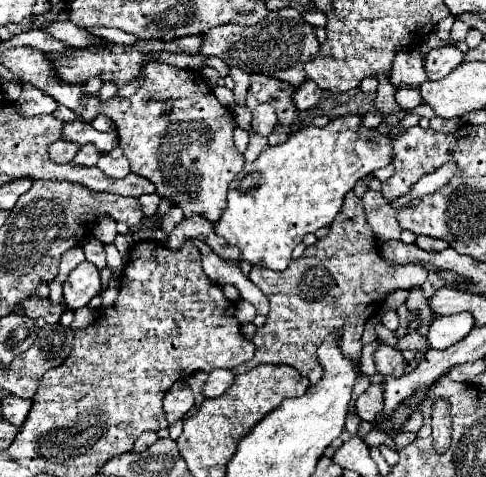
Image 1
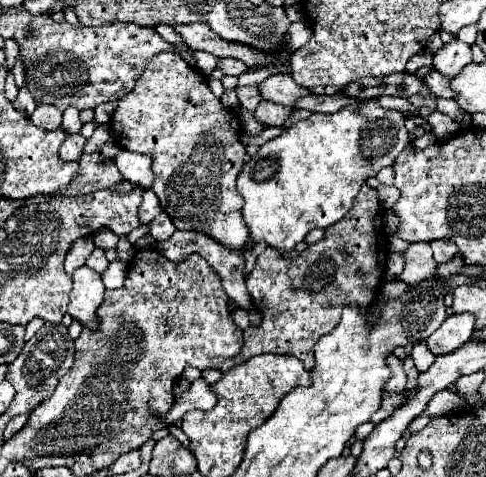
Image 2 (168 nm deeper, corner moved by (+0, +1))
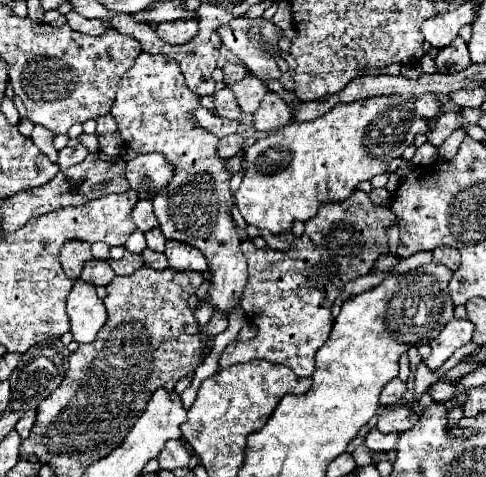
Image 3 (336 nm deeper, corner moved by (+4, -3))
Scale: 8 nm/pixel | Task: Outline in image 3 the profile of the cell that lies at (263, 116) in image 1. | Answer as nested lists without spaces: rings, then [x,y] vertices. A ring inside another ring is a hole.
[[[268,92],[260,102],[258,112],[254,114],[254,126],[256,130],[266,130],[266,132],[280,130],[290,122],[290,118],[292,118],[290,106],[276,92]]]

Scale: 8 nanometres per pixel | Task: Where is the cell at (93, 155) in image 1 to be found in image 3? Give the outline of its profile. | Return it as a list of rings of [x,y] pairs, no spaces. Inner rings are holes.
[[[106,112],[106,114],[102,114],[98,120],[98,128],[96,128],[96,134],[108,134],[108,132],[114,132],[116,130],[116,126],[118,126],[118,122],[116,122],[116,118],[110,114],[110,112]]]

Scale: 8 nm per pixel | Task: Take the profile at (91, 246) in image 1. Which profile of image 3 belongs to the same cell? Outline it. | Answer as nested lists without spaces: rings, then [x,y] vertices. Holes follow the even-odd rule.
[[[92,258],[90,262],[86,262],[86,266],[80,274],[80,280],[90,282],[94,286],[108,286],[114,276],[116,274],[114,274],[114,270],[110,268],[110,264],[106,260],[94,260]]]

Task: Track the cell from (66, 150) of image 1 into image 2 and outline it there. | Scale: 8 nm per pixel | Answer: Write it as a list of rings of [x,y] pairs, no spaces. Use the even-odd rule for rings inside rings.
[[[68,134],[64,144],[60,146],[62,160],[78,160],[82,156],[84,144],[86,144],[86,138],[82,134]]]

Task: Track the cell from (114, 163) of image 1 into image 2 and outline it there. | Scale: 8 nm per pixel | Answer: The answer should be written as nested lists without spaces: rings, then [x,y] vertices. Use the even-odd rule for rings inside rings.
[[[120,150],[120,154],[114,158],[120,174],[136,184],[142,184],[142,188],[150,188],[154,176],[150,172],[150,156],[136,154],[130,150]]]

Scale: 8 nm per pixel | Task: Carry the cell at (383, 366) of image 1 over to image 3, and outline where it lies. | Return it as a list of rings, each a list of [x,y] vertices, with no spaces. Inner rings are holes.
[[[400,378],[392,380],[390,384],[384,386],[384,390],[380,394],[380,406],[392,406],[392,404],[396,404],[404,396],[404,390],[406,390],[406,384]]]

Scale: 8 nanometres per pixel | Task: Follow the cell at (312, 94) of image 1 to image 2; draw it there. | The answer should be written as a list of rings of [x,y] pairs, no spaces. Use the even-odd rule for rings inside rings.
[[[274,74],[274,76],[268,76],[260,84],[260,92],[262,92],[262,98],[272,100],[272,102],[278,102],[282,106],[290,106],[290,108],[300,98],[312,94],[304,86],[294,84],[294,78],[290,74]]]

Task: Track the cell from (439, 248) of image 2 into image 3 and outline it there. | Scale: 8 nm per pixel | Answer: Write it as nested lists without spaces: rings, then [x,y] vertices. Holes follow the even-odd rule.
[[[438,246],[434,250],[434,262],[440,262],[444,266],[448,266],[450,270],[456,270],[460,266],[460,252],[450,248],[450,246]]]

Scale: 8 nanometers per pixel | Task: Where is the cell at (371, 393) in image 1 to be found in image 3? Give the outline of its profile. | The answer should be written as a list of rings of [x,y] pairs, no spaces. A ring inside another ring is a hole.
[[[400,406],[398,410],[390,410],[390,408],[380,408],[378,410],[378,424],[376,428],[382,434],[390,434],[390,432],[406,432],[410,428],[414,428],[414,424],[418,422],[418,414],[412,412],[406,406]]]

